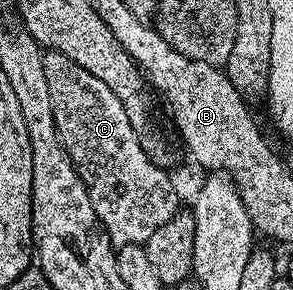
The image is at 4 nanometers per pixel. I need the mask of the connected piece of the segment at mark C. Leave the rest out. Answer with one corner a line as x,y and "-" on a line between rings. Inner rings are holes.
46,50
43,54
43,69
47,73
47,89
51,93
51,101
57,118
57,132
61,134
61,143
77,166
79,177
91,197
91,205
97,214
97,221
109,234
114,248
126,247
132,243
144,245
159,229
159,225
167,225
171,217
179,210
177,204
177,187
169,180
170,172
153,162
150,152
141,148
141,139
137,136
138,128
129,120
119,97
111,93
99,77
94,77
83,69
83,65
75,65
71,57
63,57
63,53

